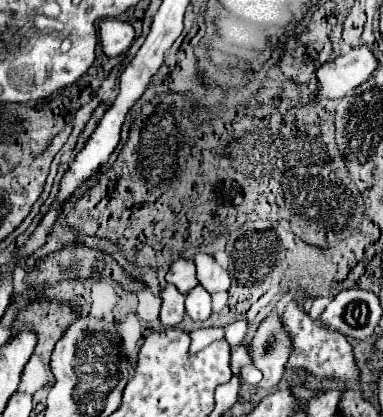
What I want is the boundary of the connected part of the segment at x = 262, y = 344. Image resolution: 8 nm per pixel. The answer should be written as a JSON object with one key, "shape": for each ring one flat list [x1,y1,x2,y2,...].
{"shape":[[265,317,249,343,251,363,263,373,261,389,273,389,281,381,289,351,293,351,293,343,289,343,289,335,281,327,281,317]]}

